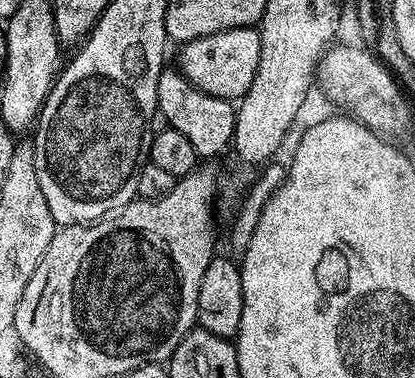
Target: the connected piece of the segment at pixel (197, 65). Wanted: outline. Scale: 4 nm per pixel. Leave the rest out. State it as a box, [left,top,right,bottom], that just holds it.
[178,27,261,102]

